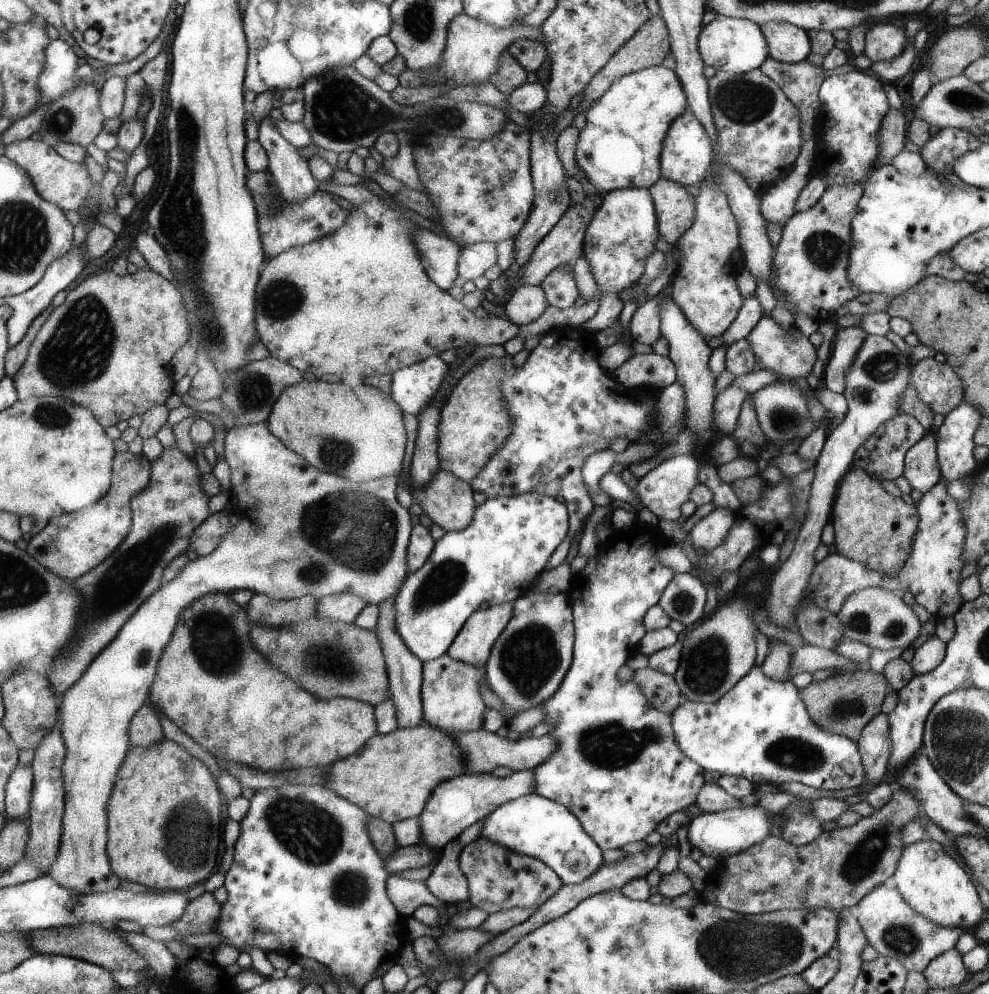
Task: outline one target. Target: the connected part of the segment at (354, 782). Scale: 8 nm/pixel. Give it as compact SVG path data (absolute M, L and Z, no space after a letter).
M423 723L413 728L395 728L387 734L375 734L359 751L328 764L329 766L323 766L325 788L331 788L345 800L364 809L369 816L381 818L390 824L418 818L439 784L469 772L468 757L457 740L453 740L450 733L443 733L440 729Z

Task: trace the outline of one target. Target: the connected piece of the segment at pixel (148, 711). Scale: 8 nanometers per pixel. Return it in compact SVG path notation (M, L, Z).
M141 706L128 724L129 744L133 747L146 747L163 738L158 716L149 706Z

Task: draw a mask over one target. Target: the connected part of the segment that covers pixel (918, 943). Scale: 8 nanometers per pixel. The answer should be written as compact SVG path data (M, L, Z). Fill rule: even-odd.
M877 884L877 887L874 887L855 907L851 907L849 912L860 922L868 944L877 951L877 955L903 962L907 973L922 971L933 958L954 948L957 938L964 931L961 928L935 924L927 916L921 916L907 904L897 888L889 889L883 884Z

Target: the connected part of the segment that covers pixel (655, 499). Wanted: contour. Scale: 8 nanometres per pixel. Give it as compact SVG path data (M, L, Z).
M676 454L638 478L633 486L634 494L658 520L676 520L681 515L679 506L687 501L689 490L697 484L696 476L700 466L701 462L694 454Z

